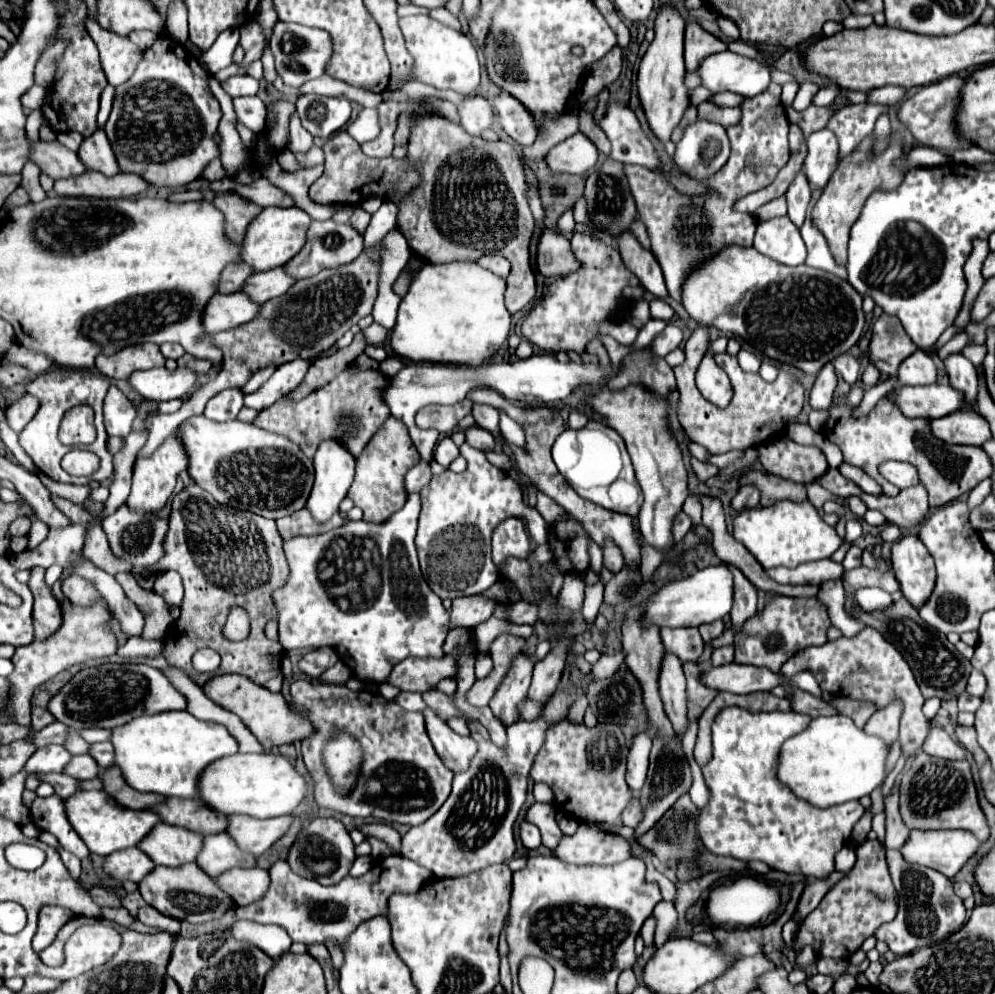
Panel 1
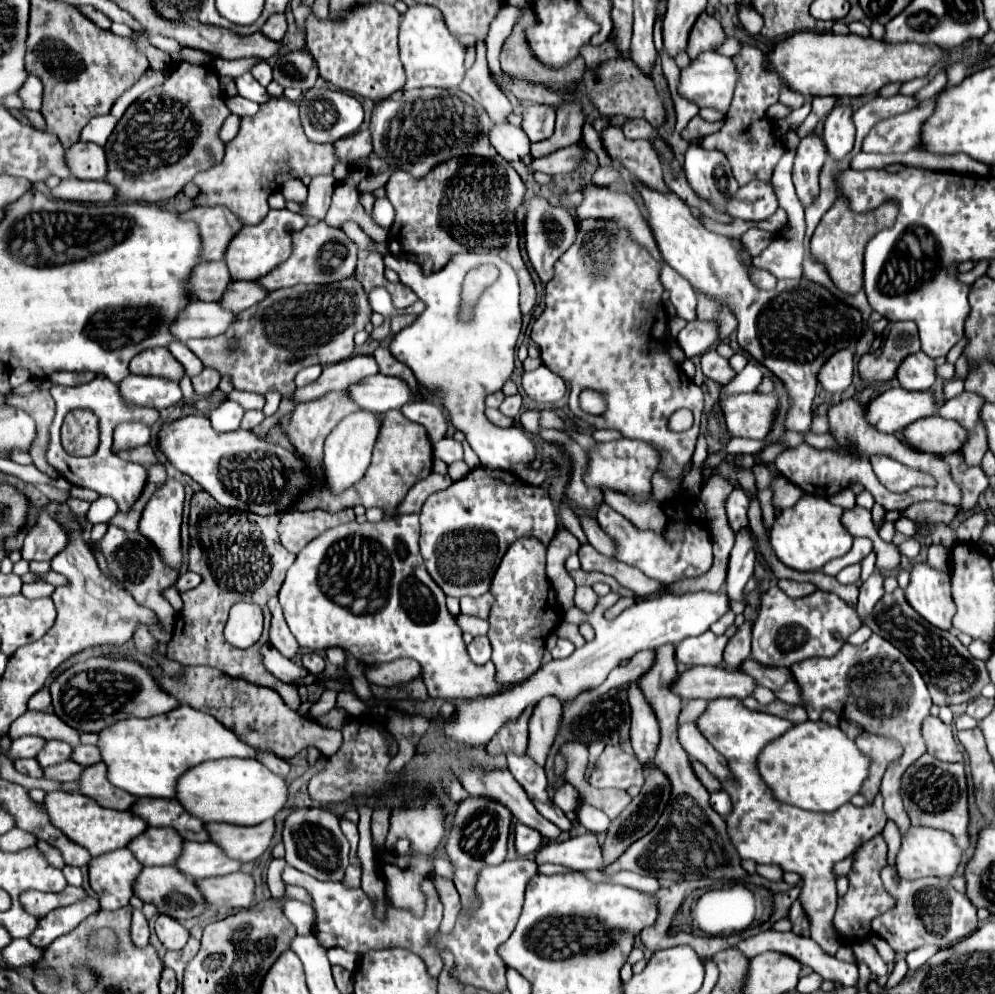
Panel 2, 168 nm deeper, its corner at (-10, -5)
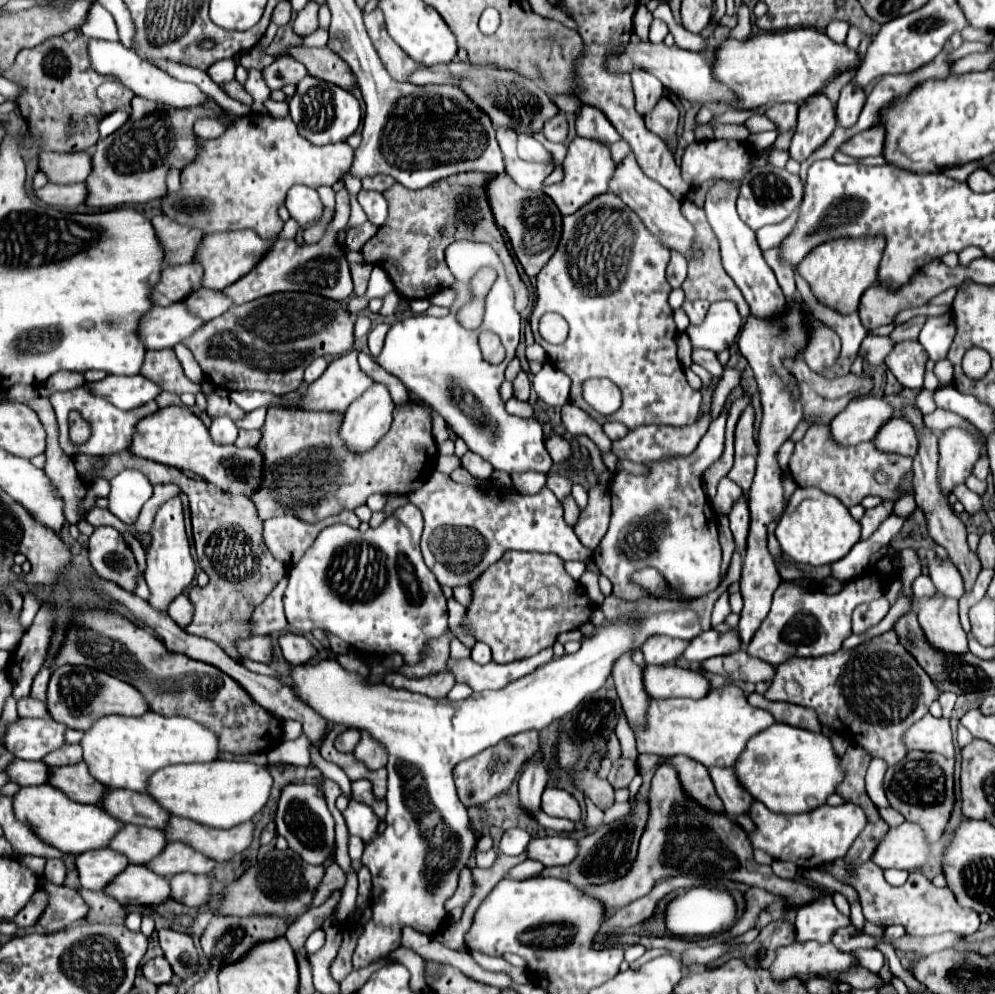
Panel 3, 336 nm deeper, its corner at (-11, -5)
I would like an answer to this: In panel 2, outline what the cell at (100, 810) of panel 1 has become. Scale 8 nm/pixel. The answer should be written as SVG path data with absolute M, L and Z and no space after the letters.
M46 792L46 798L42 802L52 826L56 826L68 840L72 840L78 846L84 846L92 856L102 856L106 852L118 850L128 846L132 838L142 834L146 830L146 822L142 818L136 818L132 812L118 812L110 808L102 808L100 804L92 802L92 798L78 794L78 792Z

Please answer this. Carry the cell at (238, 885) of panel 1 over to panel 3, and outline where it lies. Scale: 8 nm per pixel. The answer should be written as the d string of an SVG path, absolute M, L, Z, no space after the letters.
M177 874L171 878L171 896L189 908L205 906L213 896L213 880L197 874Z

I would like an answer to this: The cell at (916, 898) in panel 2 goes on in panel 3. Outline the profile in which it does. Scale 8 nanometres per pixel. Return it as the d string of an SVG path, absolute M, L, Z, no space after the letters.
M835 860L831 864L819 866L819 870L829 870L837 880L845 884L853 884L853 888L859 892L865 920L873 922L875 926L887 928L887 926L901 924L907 930L907 934L915 938L927 938L943 932L955 932L955 934L967 936L979 930L979 914L975 910L959 906L949 888L937 888L921 872L911 872L907 882L895 888L885 882L883 870L873 862L865 862L857 866L857 872L855 872L855 866L847 866L845 860Z

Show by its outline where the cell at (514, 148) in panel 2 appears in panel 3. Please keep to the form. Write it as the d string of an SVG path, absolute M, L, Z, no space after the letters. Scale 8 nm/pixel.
M519 134L517 136L517 154L519 154L519 158L529 160L529 162L551 160L551 154L537 140L533 140L529 134Z

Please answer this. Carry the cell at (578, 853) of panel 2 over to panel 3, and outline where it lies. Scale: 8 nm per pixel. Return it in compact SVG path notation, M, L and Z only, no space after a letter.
M545 836L533 838L527 846L529 858L539 860L545 866L563 866L577 858L579 842L569 836Z

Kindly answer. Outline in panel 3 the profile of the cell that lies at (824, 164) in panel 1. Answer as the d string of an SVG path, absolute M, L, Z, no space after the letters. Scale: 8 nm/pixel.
M845 86L841 90L841 98L835 106L835 116L837 116L837 124L841 128L851 128L859 114L861 114L861 108L865 104L865 92L863 90L853 90L853 86Z

